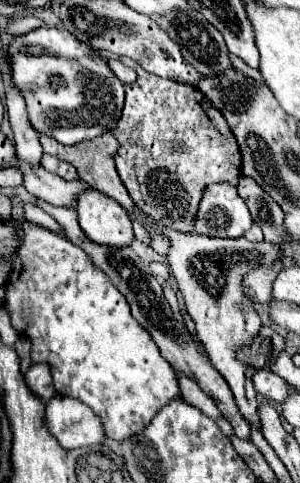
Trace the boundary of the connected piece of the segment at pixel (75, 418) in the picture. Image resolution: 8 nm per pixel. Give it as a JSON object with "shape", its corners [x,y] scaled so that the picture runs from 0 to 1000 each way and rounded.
{"shape":[[[183,818],[150,847],[150,880],[210,930],[330,921],[350,913],[337,867],[323,867],[283,834],[243,822]]]}

